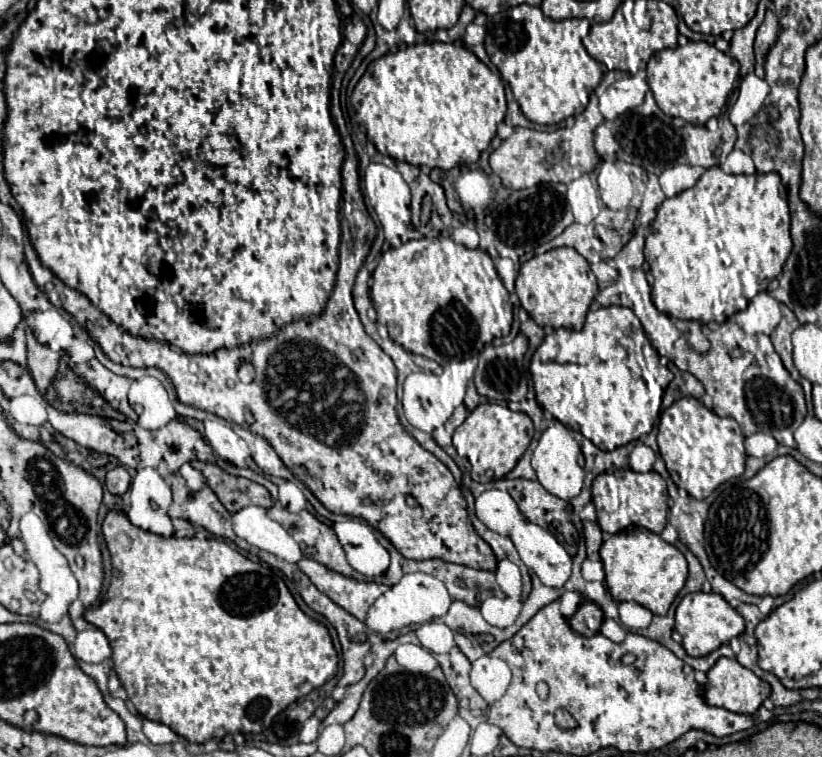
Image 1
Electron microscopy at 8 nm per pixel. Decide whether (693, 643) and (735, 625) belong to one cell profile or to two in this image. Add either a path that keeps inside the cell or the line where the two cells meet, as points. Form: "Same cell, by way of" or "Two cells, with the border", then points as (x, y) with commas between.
Same cell, by way of (702, 625), (727, 632)

